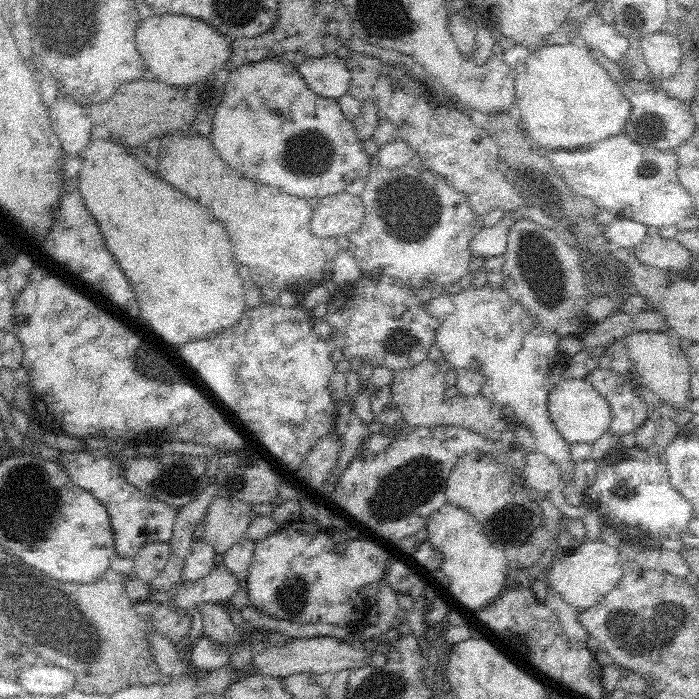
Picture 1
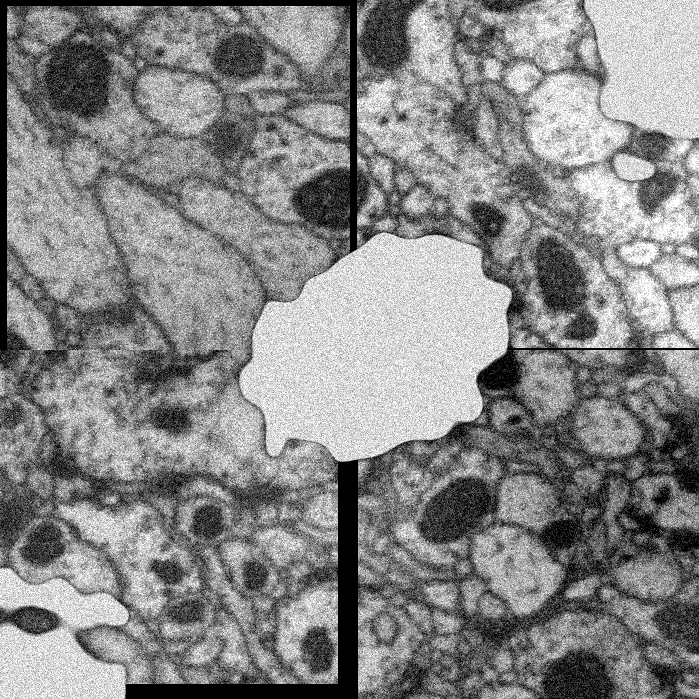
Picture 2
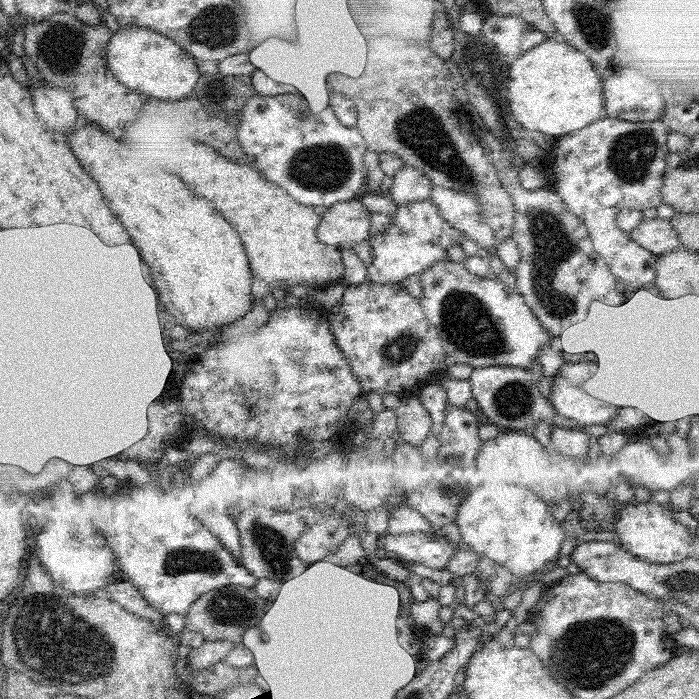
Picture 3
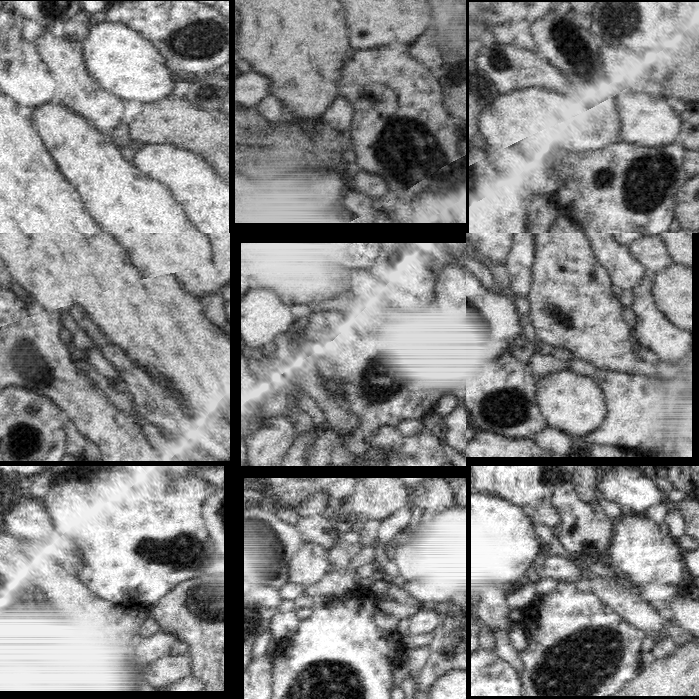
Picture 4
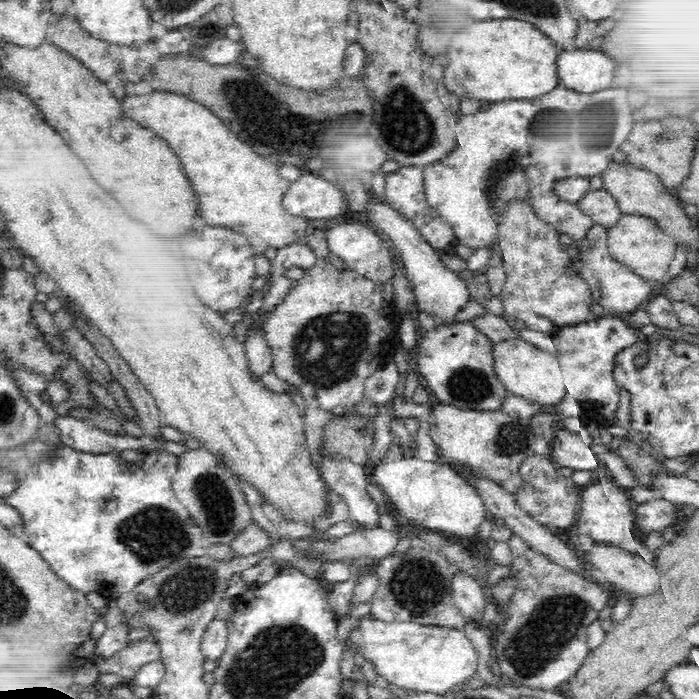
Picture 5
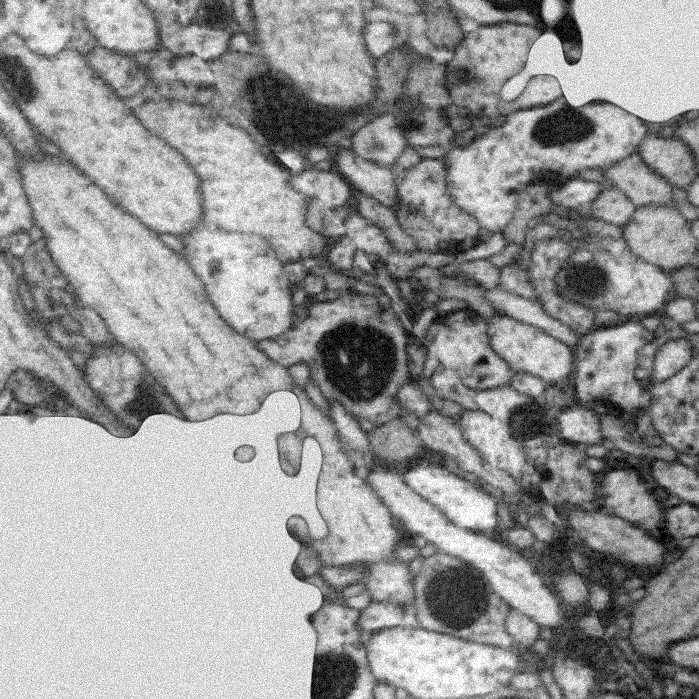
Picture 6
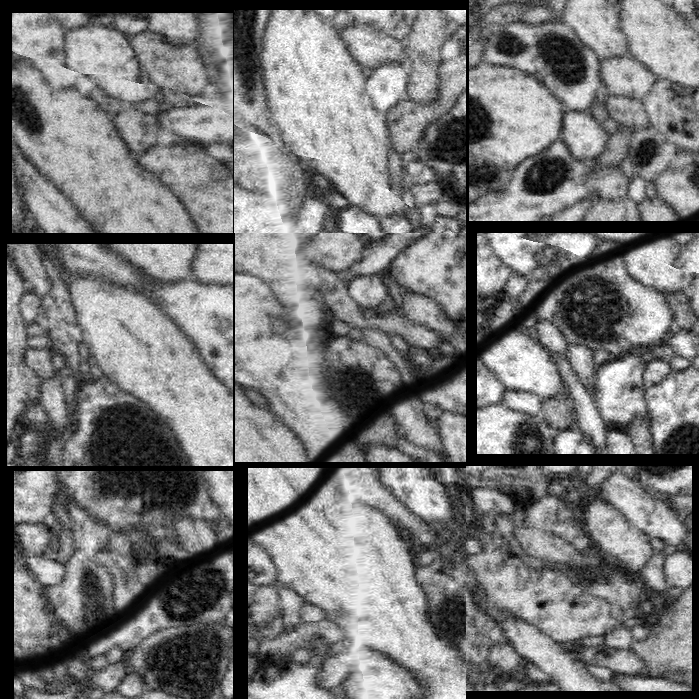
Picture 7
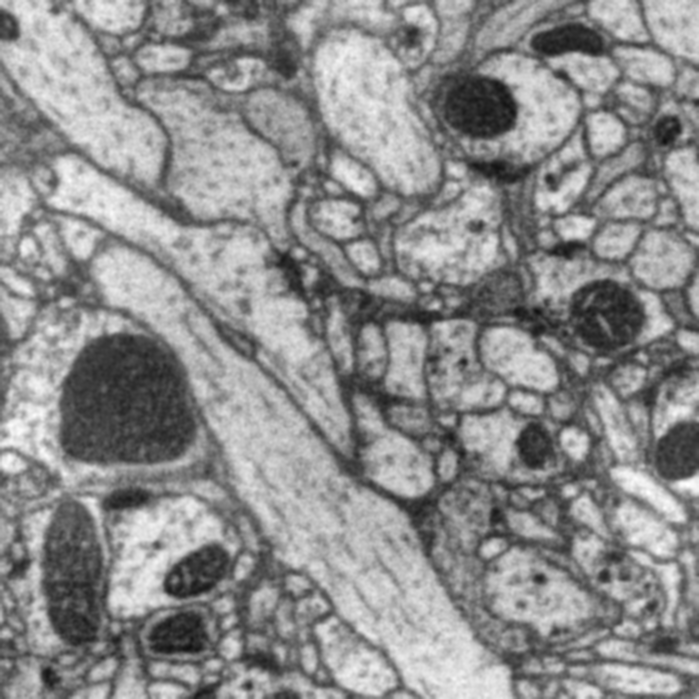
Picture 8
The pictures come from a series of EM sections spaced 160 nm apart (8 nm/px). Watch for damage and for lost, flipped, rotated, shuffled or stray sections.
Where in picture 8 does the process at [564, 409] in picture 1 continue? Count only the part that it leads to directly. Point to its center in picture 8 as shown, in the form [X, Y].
[513, 353]

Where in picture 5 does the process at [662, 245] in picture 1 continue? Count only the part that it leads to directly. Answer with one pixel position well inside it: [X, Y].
[603, 209]

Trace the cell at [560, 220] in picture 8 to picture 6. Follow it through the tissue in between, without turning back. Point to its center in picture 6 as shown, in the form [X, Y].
[576, 193]

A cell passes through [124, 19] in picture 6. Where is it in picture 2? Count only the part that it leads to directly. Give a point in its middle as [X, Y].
[185, 105]

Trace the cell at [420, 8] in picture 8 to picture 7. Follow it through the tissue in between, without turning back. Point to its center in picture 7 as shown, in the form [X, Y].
[384, 87]

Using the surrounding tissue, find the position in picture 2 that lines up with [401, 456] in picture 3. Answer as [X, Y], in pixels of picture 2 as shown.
[408, 484]

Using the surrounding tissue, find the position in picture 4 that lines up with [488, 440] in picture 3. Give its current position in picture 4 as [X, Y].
[483, 442]

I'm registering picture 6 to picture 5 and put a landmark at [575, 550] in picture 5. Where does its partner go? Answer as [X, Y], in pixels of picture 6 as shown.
[597, 533]

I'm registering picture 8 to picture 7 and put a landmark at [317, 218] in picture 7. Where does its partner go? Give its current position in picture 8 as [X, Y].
[329, 174]

